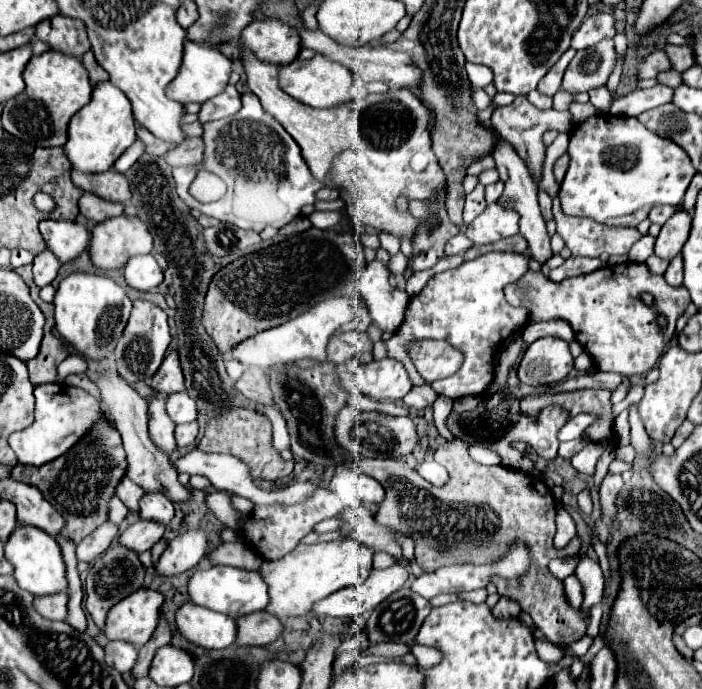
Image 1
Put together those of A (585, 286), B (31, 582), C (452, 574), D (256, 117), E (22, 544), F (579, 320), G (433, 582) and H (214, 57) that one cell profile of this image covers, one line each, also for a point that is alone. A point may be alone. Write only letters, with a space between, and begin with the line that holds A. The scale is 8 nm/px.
A F
B E
C G
D
H

